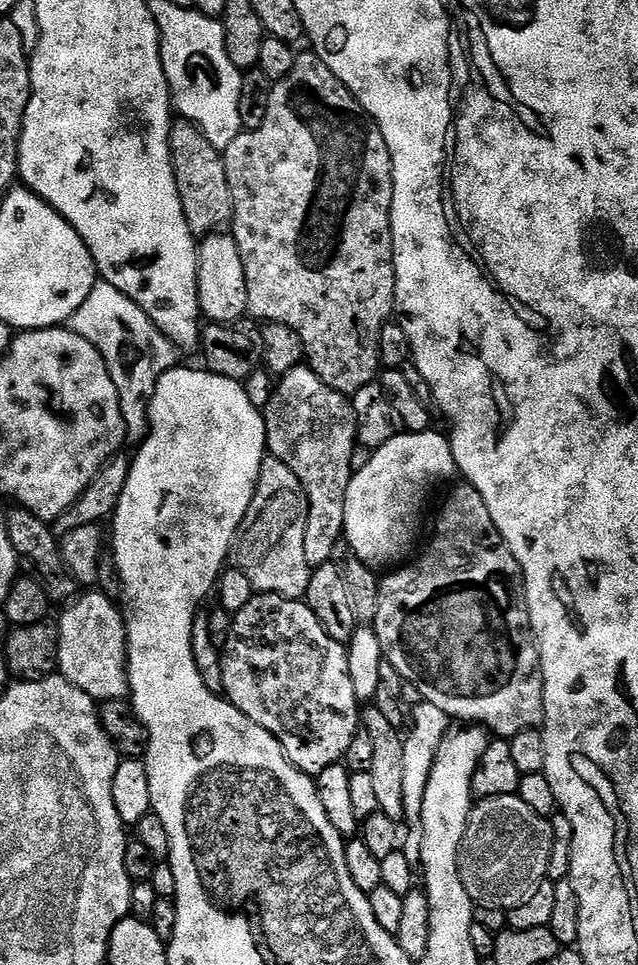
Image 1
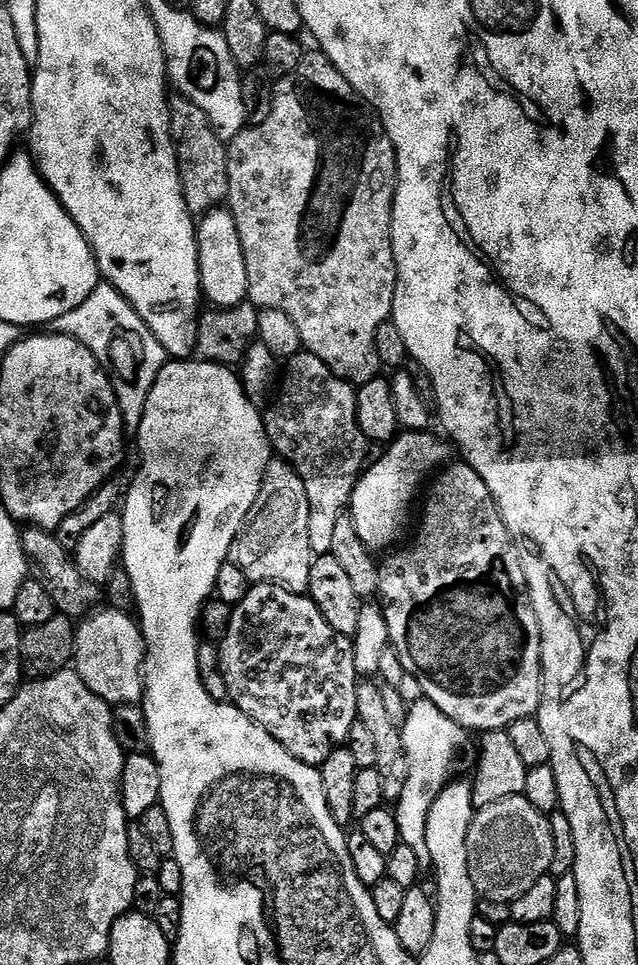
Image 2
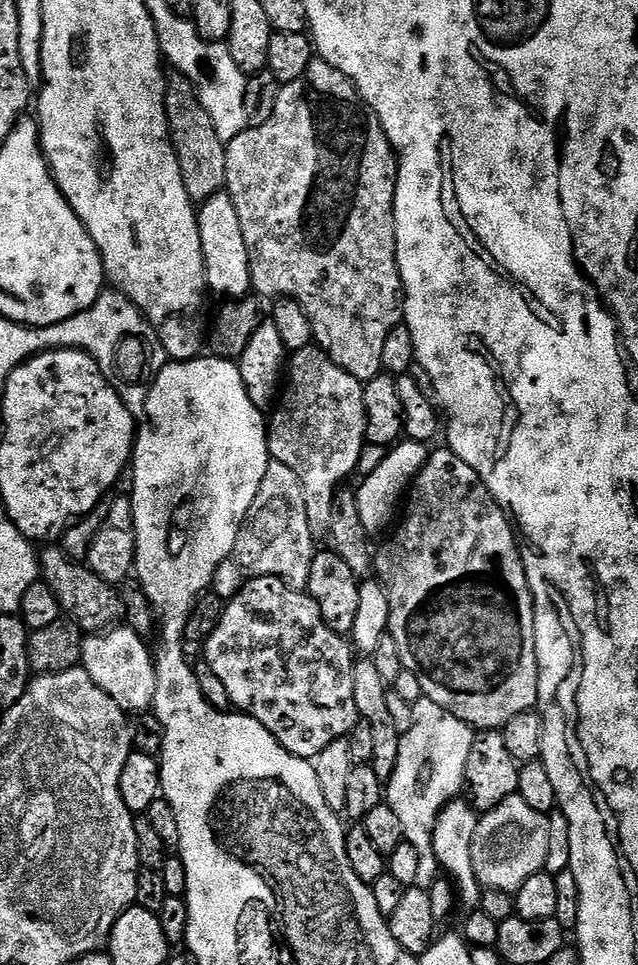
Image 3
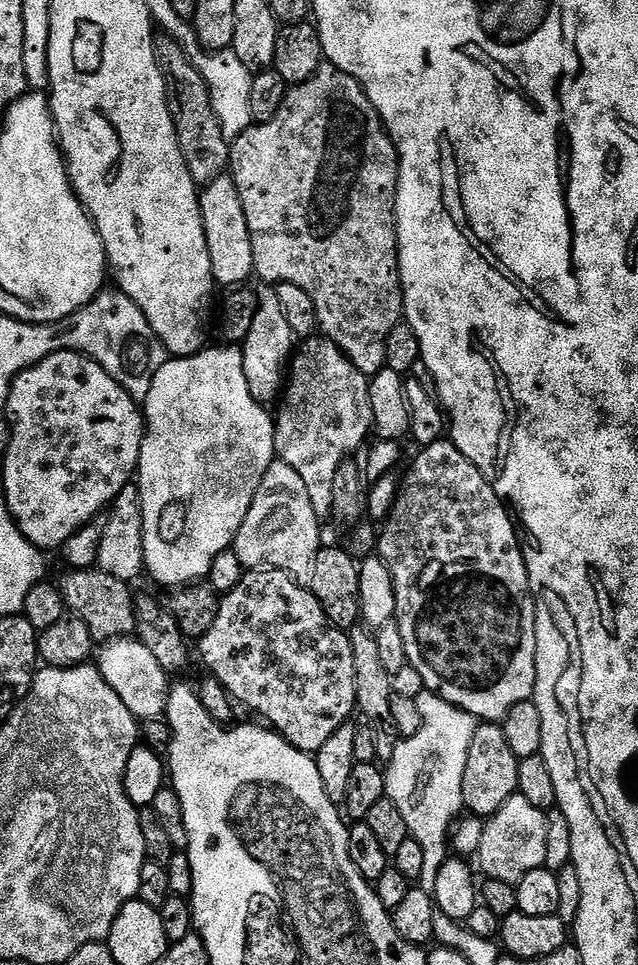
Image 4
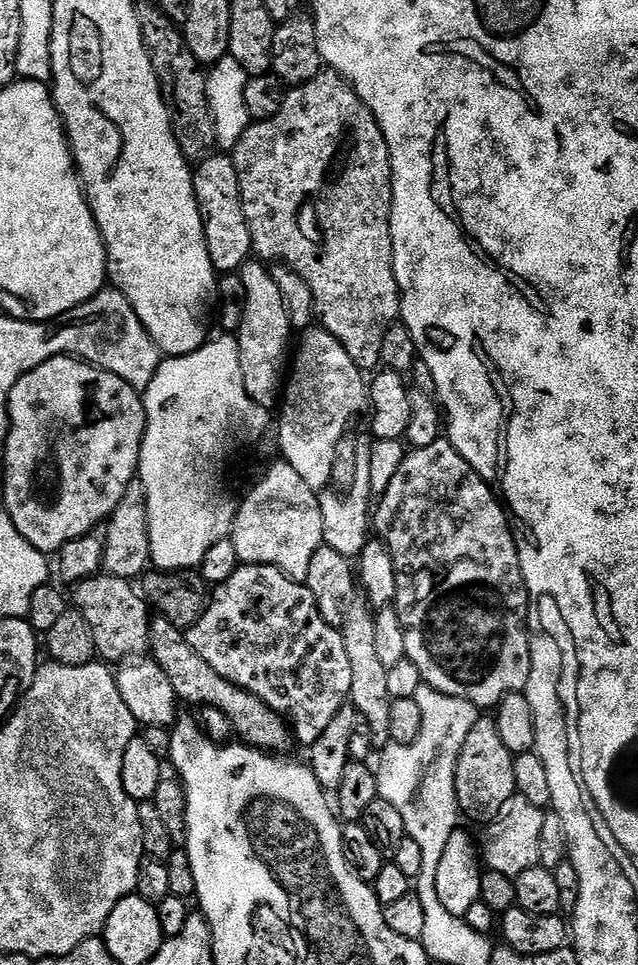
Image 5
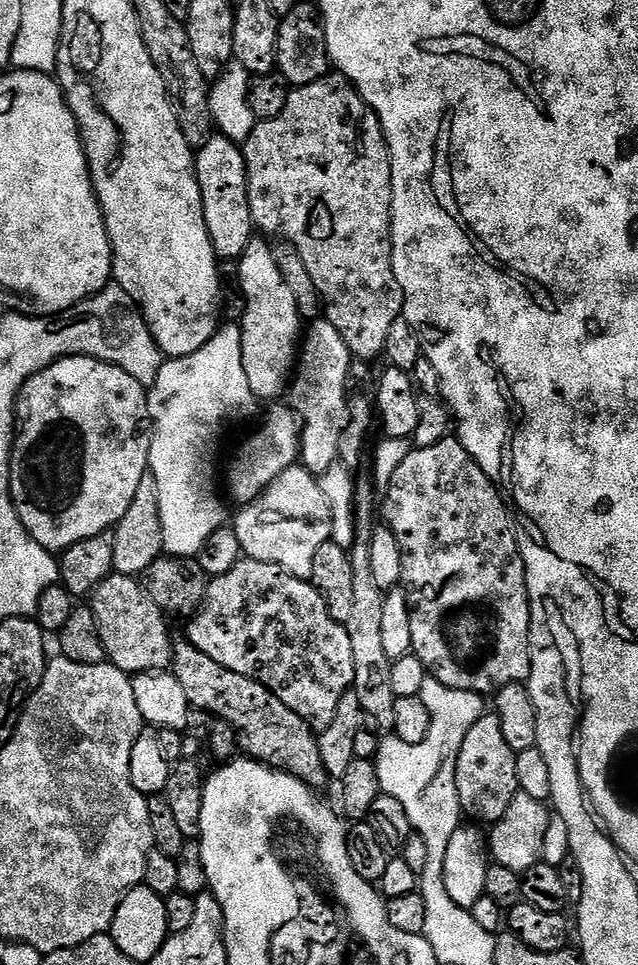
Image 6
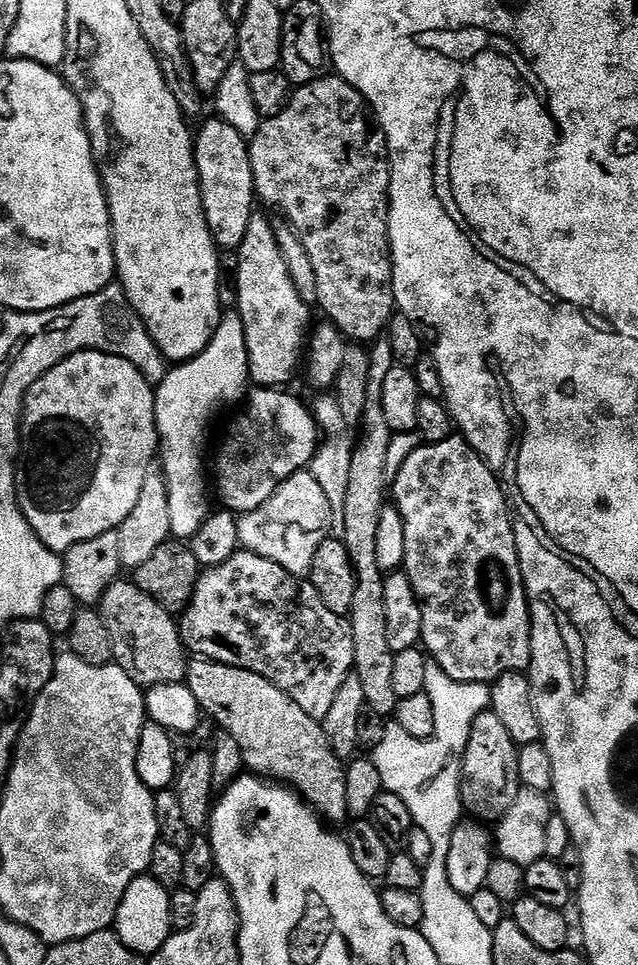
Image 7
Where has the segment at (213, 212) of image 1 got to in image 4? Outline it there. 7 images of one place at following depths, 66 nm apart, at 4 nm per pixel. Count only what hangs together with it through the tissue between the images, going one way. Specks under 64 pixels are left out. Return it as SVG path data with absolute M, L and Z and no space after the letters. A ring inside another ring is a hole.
M171 38L157 39L156 61L168 87L168 109L174 122L176 141L186 162L186 170L190 170L190 178L197 186L203 186L223 175L229 167L230 142L222 134L222 126L212 109L210 90L202 74L198 74L183 48Z

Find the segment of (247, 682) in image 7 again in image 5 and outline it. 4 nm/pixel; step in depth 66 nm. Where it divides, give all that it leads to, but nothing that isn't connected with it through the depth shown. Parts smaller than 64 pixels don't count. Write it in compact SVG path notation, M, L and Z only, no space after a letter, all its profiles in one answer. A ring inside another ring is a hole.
M159 614L152 616L150 642L151 659L164 671L166 678L170 678L170 686L174 686L177 701L193 700L196 706L218 708L222 710L222 714L226 714L226 718L230 718L233 733L241 741L269 754L287 753L288 743L293 743L294 740L288 721L279 712L268 708L262 698L222 678L222 674L218 674L214 666L210 666L210 662L202 658L202 654L198 654L187 644L185 633L176 628L169 618Z

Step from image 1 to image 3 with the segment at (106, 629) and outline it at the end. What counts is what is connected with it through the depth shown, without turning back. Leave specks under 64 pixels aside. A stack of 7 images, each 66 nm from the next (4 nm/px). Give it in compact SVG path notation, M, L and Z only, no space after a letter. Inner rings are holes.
M116 626L111 630L89 635L84 641L82 666L86 674L118 706L129 714L144 714L152 708L156 693L156 661L150 648L147 648L145 637L127 626Z

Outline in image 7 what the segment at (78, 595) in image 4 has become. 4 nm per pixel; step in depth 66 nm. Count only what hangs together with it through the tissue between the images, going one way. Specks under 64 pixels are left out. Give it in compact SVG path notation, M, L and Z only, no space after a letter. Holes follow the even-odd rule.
M121 578L113 583L98 605L102 622L106 622L106 630L112 635L113 645L119 655L120 652L124 656L132 655L131 671L145 685L185 683L190 656L180 641L177 617L156 599L142 592L133 581L126 580Z

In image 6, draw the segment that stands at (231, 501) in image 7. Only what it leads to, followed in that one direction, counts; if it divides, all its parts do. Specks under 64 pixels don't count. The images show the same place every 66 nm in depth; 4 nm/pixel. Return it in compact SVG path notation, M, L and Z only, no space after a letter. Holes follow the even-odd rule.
M276 402L264 416L260 429L237 450L228 464L228 492L243 506L256 500L287 468L297 463L300 455L300 422L291 407Z

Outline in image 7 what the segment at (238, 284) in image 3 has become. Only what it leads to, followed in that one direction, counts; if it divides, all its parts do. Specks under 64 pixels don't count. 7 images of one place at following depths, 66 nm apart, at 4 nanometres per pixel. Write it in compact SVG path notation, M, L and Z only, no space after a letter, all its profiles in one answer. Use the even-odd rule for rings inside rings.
M211 118L194 136L196 153L196 169L200 179L200 193L204 203L206 222L212 231L212 240L217 249L232 248L238 250L242 246L242 238L246 238L246 229L250 226L250 218L254 215L252 203L257 203L254 186L254 170L250 166L248 153L249 141L230 122L219 118Z

